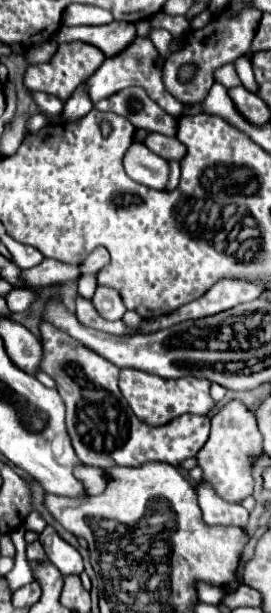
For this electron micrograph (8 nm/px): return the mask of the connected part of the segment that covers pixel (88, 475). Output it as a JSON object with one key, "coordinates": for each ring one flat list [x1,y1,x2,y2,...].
{"coordinates":[[80,462,78,466,74,466,74,476,82,482,84,494,98,495,106,488,107,479,100,468,92,468]]}

